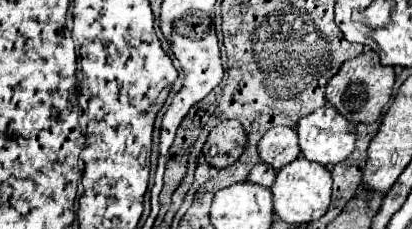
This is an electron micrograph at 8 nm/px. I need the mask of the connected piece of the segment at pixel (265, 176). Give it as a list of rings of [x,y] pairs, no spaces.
[[[257,163],[251,171],[249,171],[249,181],[263,185],[263,187],[271,187],[275,181],[275,169],[267,167],[267,163]]]

